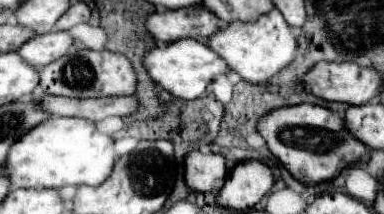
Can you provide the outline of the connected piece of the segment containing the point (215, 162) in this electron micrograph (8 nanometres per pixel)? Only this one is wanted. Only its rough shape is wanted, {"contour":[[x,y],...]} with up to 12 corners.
{"contour":[[200,150],[186,154],[186,184],[220,190],[230,172],[226,158]]}

